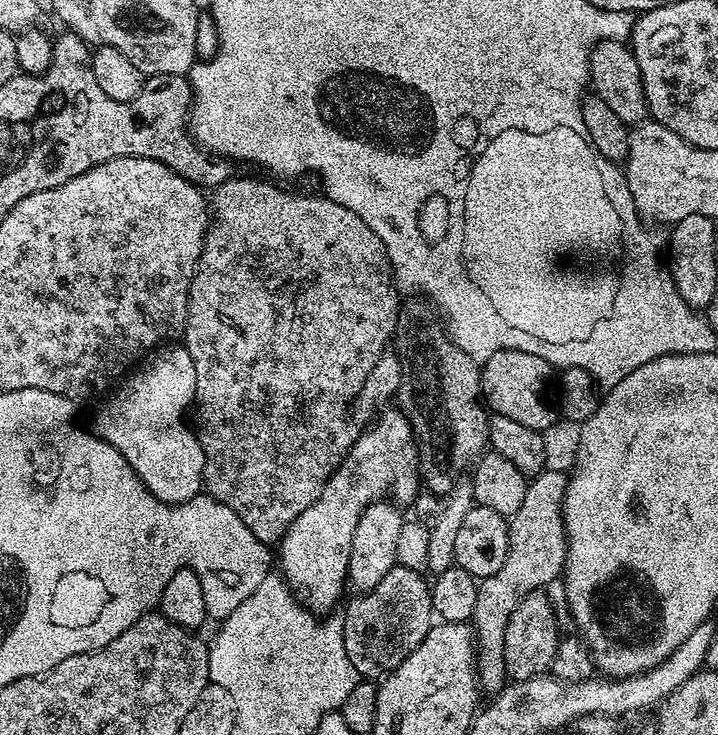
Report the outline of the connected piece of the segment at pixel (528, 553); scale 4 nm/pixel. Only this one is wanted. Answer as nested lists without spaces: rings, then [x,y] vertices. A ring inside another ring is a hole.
[[[551,470],[542,471],[529,479],[522,506],[518,506],[516,513],[508,520],[510,550],[506,550],[506,558],[498,574],[490,574],[490,578],[479,581],[478,602],[474,606],[470,623],[476,641],[476,678],[485,693],[495,694],[505,686],[506,626],[518,602],[522,602],[526,594],[547,589],[547,584],[555,580],[557,583],[561,579],[568,553],[568,539],[564,529],[564,491],[568,481],[569,477],[565,473],[563,476]]]

